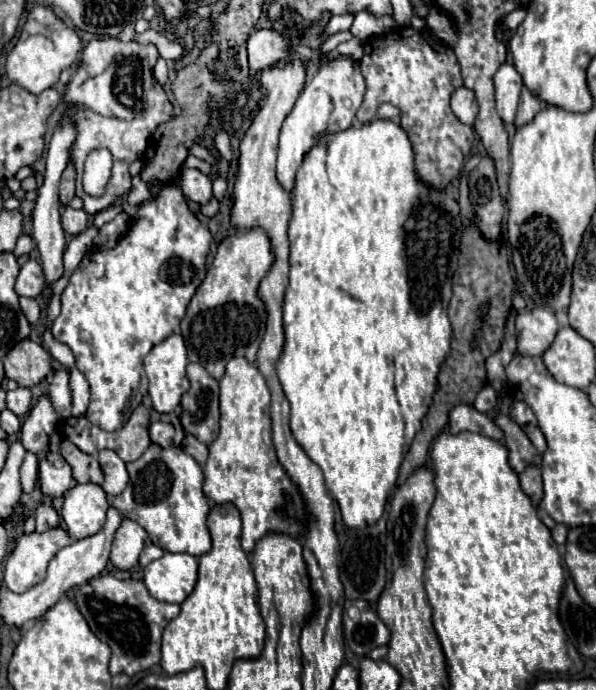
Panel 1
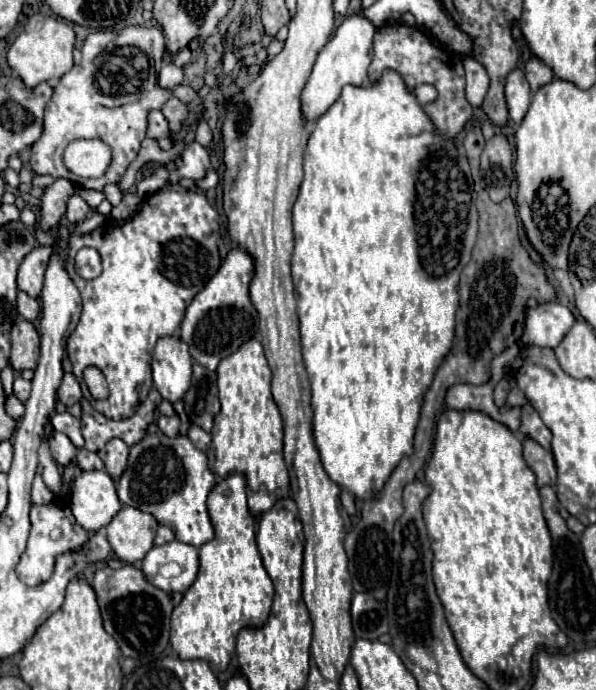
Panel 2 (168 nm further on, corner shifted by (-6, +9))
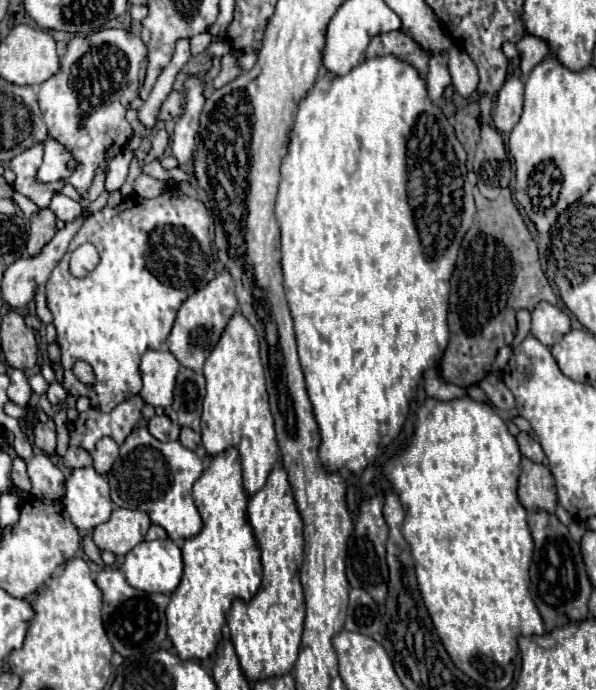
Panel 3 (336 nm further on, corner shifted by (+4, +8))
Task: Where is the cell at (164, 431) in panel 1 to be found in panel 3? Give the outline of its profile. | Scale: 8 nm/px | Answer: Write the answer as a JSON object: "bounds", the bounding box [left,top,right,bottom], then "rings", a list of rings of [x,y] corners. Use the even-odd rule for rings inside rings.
{"bounds":[149,414,171,440],"rings":[[[165,414],[153,416],[153,418],[149,420],[149,432],[151,432],[157,440],[167,440],[169,430],[171,430],[171,420],[169,420]]]}

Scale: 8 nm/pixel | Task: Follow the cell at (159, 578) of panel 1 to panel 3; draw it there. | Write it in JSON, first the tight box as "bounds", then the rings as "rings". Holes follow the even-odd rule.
{"bounds":[123,538,183,594],"rings":[[[165,538],[165,540],[153,540],[153,542],[141,542],[137,544],[123,560],[123,572],[127,582],[143,592],[161,592],[171,594],[181,580],[183,574],[183,558],[181,548],[177,542]]]}

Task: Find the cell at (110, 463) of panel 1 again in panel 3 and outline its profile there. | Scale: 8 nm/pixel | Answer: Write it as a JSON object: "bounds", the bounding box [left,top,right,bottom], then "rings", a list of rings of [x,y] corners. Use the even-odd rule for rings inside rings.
{"bounds":[91,438,119,474],"rings":[[[101,438],[95,446],[95,450],[91,452],[93,456],[93,468],[99,472],[99,474],[107,474],[117,458],[117,452],[119,452],[119,446],[115,440],[111,438]]]}

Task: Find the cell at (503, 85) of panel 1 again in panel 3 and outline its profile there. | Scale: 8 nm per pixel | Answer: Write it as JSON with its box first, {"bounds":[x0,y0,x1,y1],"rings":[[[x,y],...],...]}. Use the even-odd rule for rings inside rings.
{"bounds":[493,76,523,132],"rings":[[[511,76],[505,80],[503,88],[497,94],[495,112],[493,112],[493,124],[499,132],[511,132],[511,128],[521,118],[523,108],[523,82],[517,76]]]}

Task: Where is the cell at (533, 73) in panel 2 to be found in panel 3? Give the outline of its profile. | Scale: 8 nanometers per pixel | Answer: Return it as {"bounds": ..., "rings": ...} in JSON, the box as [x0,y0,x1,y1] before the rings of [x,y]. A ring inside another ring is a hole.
{"bounds":[517,36,549,76],"rings":[[[525,36],[521,42],[517,42],[517,50],[521,54],[521,72],[525,76],[545,58],[545,54],[549,54],[547,44],[535,36]]]}

